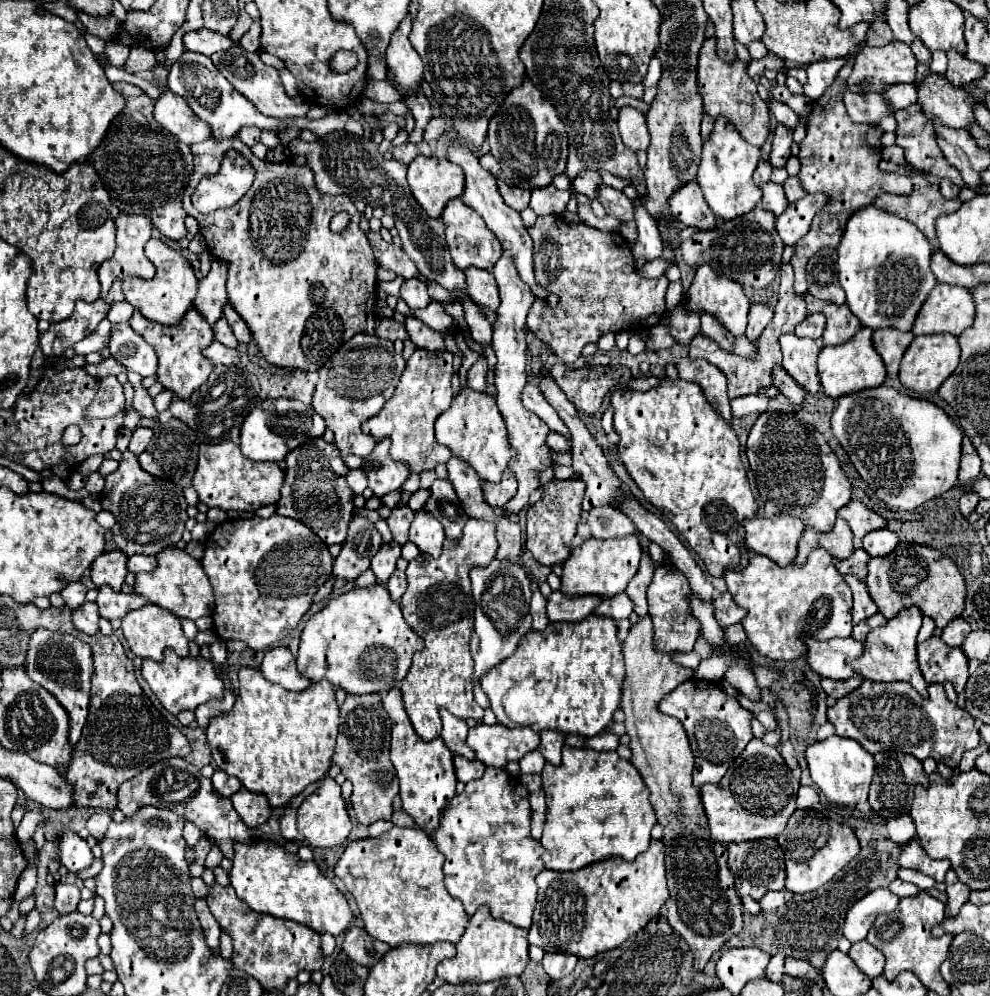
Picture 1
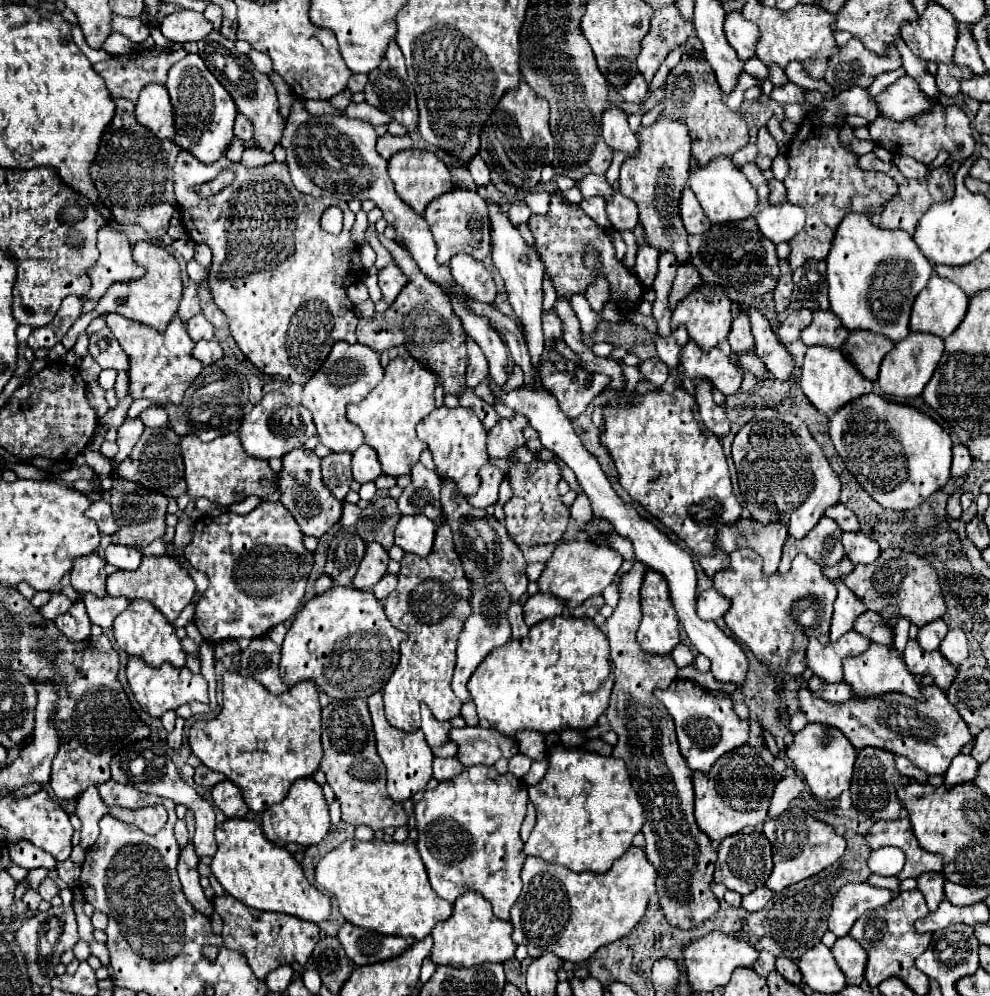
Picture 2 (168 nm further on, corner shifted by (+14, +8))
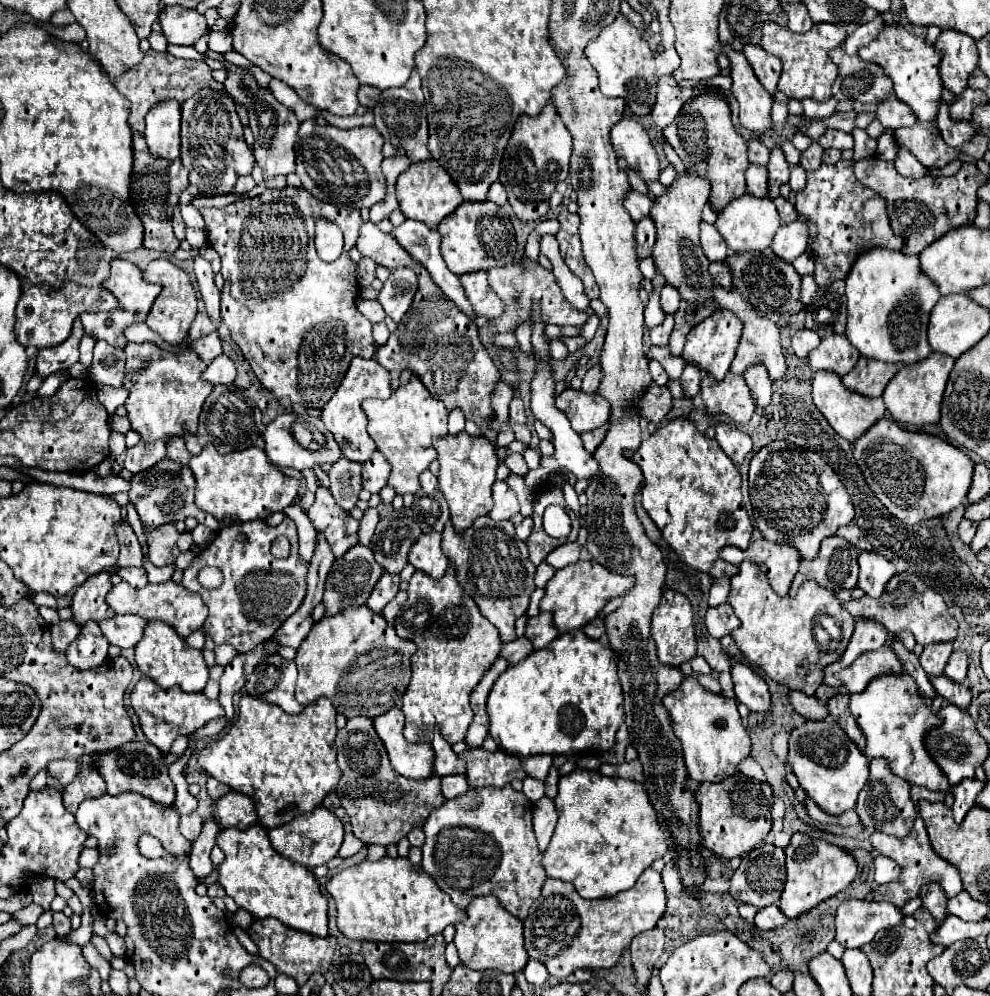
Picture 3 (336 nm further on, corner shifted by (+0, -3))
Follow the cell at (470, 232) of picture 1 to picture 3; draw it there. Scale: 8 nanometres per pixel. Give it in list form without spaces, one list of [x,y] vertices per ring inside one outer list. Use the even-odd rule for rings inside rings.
[[[464,201],[454,213],[446,215],[438,225],[442,235],[442,257],[448,269],[456,275],[472,271],[490,271],[512,263],[516,251],[514,229],[510,217],[500,205],[490,201]]]

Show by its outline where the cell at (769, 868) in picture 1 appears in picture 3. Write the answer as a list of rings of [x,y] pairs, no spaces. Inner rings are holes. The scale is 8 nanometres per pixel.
[[[764,843],[762,847],[752,849],[746,857],[742,857],[740,867],[734,871],[732,875],[732,887],[730,887],[730,895],[742,903],[750,903],[758,909],[778,903],[780,893],[784,889],[784,881],[786,881],[786,865],[784,865],[784,849],[772,845],[772,843]]]

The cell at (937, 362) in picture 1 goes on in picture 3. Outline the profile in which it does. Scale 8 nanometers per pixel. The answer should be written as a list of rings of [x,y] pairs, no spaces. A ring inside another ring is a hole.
[[[932,351],[930,357],[926,357],[926,361],[918,361],[914,365],[904,365],[884,389],[882,399],[886,403],[886,409],[900,423],[912,423],[912,425],[938,423],[940,421],[940,403],[942,403],[944,387],[946,387],[952,367],[954,367],[954,357],[946,357],[936,351]]]

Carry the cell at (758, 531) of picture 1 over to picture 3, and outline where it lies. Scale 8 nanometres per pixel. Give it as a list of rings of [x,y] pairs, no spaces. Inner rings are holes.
[[[758,539],[748,545],[748,549],[726,547],[722,549],[720,557],[732,565],[740,565],[744,559],[754,561],[756,565],[766,569],[772,589],[784,597],[790,589],[790,583],[798,571],[800,553],[792,545],[778,545],[768,539]]]

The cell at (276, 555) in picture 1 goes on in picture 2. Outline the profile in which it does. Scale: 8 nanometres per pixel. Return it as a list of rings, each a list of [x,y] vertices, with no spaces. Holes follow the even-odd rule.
[[[262,502],[250,514],[224,512],[216,518],[202,516],[196,520],[194,538],[184,548],[184,556],[194,570],[204,572],[210,580],[194,616],[194,624],[206,642],[220,642],[228,638],[236,640],[242,636],[258,638],[296,614],[314,562],[312,554],[302,546],[302,538],[304,534],[300,532],[300,526],[296,526],[296,520],[288,514],[288,508],[282,502]]]

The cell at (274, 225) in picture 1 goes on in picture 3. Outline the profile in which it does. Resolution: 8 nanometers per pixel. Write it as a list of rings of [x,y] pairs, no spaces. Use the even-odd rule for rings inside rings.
[[[302,187],[272,189],[268,201],[264,197],[240,199],[224,209],[200,207],[206,221],[208,245],[218,251],[222,259],[222,321],[230,329],[234,343],[242,349],[242,355],[250,363],[262,385],[278,399],[288,397],[294,405],[306,405],[322,409],[322,405],[334,395],[346,369],[354,357],[370,359],[376,351],[372,339],[372,323],[356,309],[360,285],[356,279],[358,265],[350,259],[348,251],[356,245],[362,227],[362,217],[356,209],[338,209],[332,203],[318,201]],[[316,217],[328,217],[344,233],[344,251],[334,263],[324,263],[314,249],[314,221]],[[304,339],[304,353],[300,351],[300,381],[298,381],[298,349]]]

